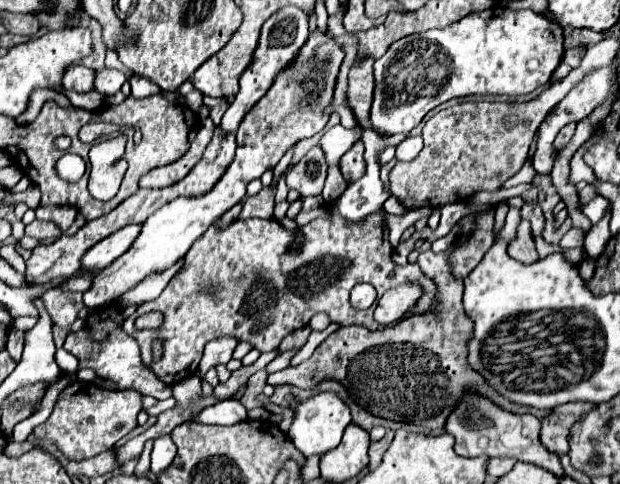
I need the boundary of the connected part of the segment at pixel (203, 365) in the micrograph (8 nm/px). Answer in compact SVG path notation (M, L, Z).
M220 337L216 341L210 341L204 347L204 355L202 355L202 361L200 361L200 367L198 367L198 375L204 377L208 369L212 369L212 367L216 367L220 363L226 365L232 359L234 347L236 347L234 337Z

